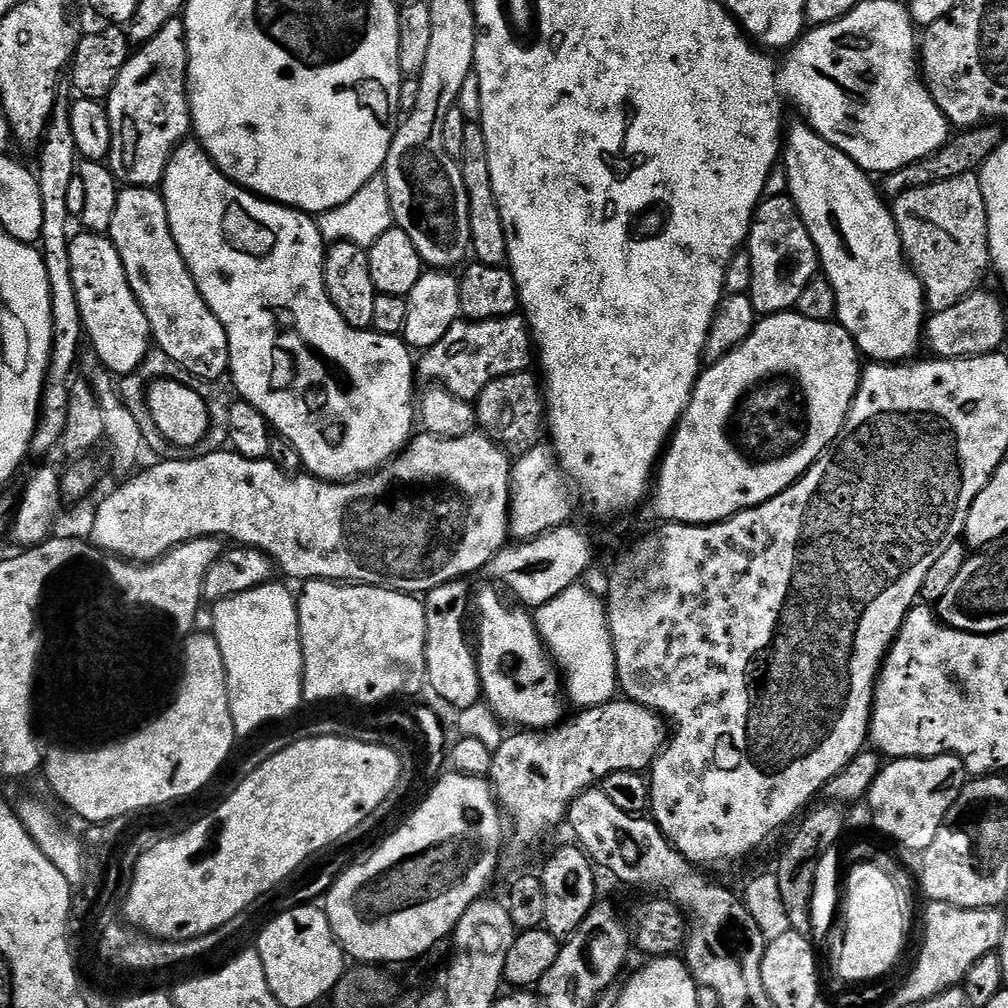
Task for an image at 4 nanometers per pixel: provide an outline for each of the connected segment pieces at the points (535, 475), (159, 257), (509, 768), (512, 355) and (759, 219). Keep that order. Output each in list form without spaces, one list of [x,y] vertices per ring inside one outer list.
[[[541,442],[524,456],[515,457],[512,466],[512,503],[508,506],[508,530],[511,539],[516,542],[533,540],[569,523],[573,518],[572,496],[568,493],[568,488],[570,489],[568,474],[560,467],[560,459],[556,456],[556,450],[551,443]]]
[[[121,187],[118,206],[114,206],[114,222],[110,222],[107,237],[118,250],[126,278],[150,322],[155,347],[161,348],[180,368],[185,368],[200,380],[216,380],[228,372],[228,339],[222,322],[206,306],[178,246],[174,234],[170,234],[170,222],[166,218],[166,202],[156,188]]]
[[[613,698],[597,708],[586,708],[575,713],[577,716],[565,719],[551,730],[520,730],[517,736],[508,736],[495,749],[492,758],[490,783],[494,795],[510,820],[561,820],[568,814],[568,808],[589,788],[597,787],[615,772],[639,772],[651,769],[656,757],[664,751],[666,721],[659,712],[636,704],[627,698]]]
[[[523,315],[499,316],[493,320],[460,318],[434,346],[423,349],[418,360],[421,381],[439,382],[443,388],[460,399],[474,402],[490,386],[492,380],[506,374],[523,372],[534,360],[534,341]]]
[[[770,196],[761,199],[752,215],[746,251],[752,267],[752,305],[757,313],[775,314],[795,309],[806,282],[818,274],[820,255],[798,214],[791,196]]]

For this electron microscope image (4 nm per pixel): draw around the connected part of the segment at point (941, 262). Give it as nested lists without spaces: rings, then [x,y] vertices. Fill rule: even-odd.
[[[976,172],[958,174],[958,178],[946,178],[930,186],[910,188],[895,197],[891,209],[907,263],[924,283],[924,298],[932,312],[950,310],[954,302],[962,302],[962,298],[966,298],[981,287],[980,279],[983,278],[984,271],[987,273],[990,268],[990,250],[986,202],[982,198],[982,186]]]

